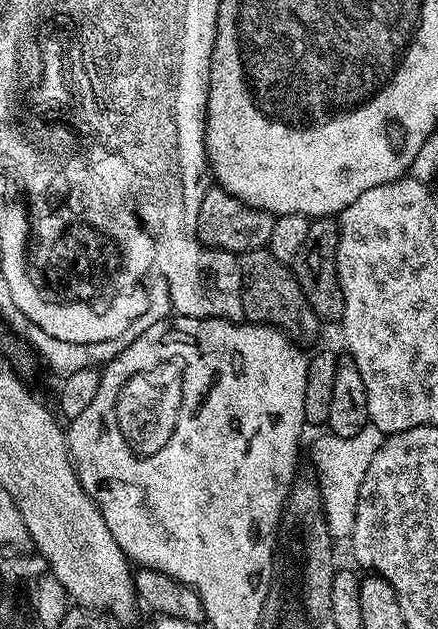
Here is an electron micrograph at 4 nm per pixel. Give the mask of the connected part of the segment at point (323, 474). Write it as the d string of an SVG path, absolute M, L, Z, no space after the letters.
M367 425L356 432L356 436L336 436L323 432L314 442L310 450L310 458L314 461L316 481L322 493L322 507L328 524L331 539L349 539L356 522L357 500L360 497L360 484L364 484L364 472L368 472L368 464L372 464L372 456L382 447L384 435L380 428Z

